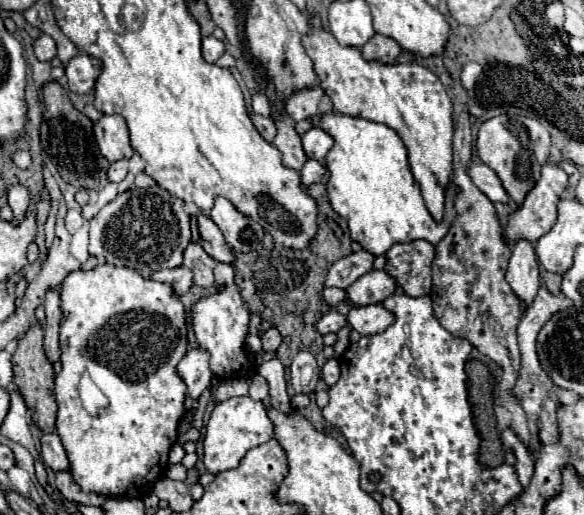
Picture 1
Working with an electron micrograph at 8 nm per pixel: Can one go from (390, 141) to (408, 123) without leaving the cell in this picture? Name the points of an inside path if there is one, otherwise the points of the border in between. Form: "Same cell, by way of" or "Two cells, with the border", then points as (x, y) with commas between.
Two cells, with the border (371, 122), (385, 124), (388, 128), (396, 131), (396, 134), (400, 136), (400, 140), (402, 140), (406, 147), (408, 163)

